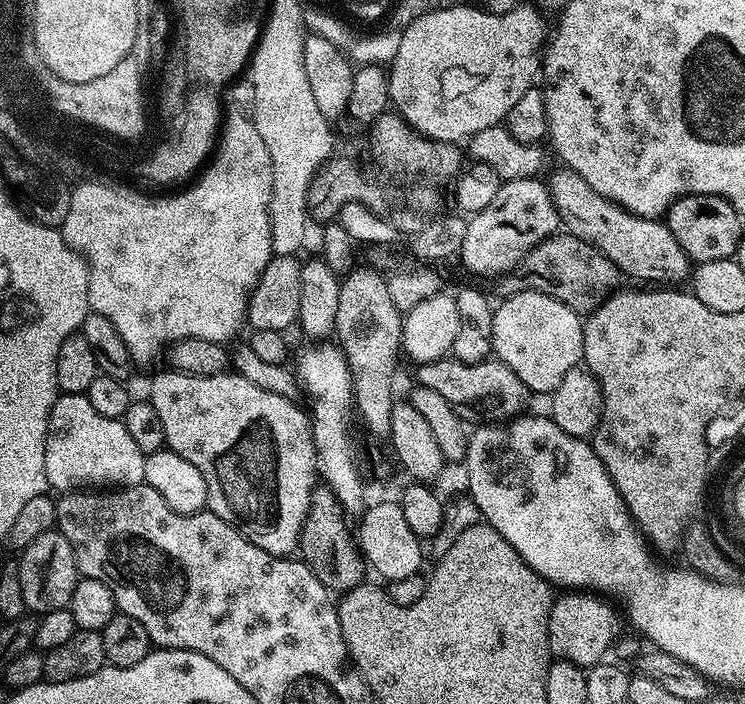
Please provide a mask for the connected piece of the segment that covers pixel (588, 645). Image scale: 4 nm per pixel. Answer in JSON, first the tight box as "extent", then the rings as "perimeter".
{"extent":[548,590,621,670],"perimeter":[[[572,590],[553,599],[548,619],[548,650],[555,659],[572,662],[585,670],[605,659],[608,647],[620,632],[621,617],[607,605],[605,599],[594,594]]]}

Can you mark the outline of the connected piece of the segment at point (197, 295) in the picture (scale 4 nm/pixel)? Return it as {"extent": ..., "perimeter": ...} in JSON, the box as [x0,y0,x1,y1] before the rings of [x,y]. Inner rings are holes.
{"extent":[62,110,274,365],"perimeter":[[[227,110],[222,120],[222,131],[218,136],[218,147],[215,149],[210,163],[199,173],[199,176],[200,181],[193,188],[188,188],[185,192],[178,193],[177,196],[143,196],[142,193],[135,192],[132,188],[119,188],[116,184],[80,184],[77,188],[71,189],[70,211],[66,213],[62,225],[64,243],[69,249],[75,251],[88,266],[89,309],[102,314],[102,318],[106,318],[114,326],[119,343],[122,345],[123,351],[128,353],[133,365],[150,363],[164,347],[165,351],[177,340],[202,338],[215,344],[228,342],[228,339],[240,327],[245,327],[248,298],[260,280],[262,270],[266,270],[268,261],[274,255],[272,235],[270,234],[272,223],[268,213],[272,197],[272,183],[274,182],[270,150],[266,150],[266,142],[262,142],[262,134],[258,134],[256,121],[249,113],[242,110]]]}

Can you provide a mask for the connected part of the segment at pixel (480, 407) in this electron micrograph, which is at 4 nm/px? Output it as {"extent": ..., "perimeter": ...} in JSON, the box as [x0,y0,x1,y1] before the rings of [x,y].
{"extent":[415,358,530,422],"perimeter":[[[445,358],[443,360],[435,360],[429,364],[419,365],[415,369],[419,387],[435,390],[437,394],[442,394],[442,398],[446,398],[446,402],[450,402],[450,406],[454,406],[454,410],[460,419],[465,422],[471,420],[480,420],[476,422],[511,422],[525,411],[524,408],[530,399],[528,388],[522,382],[522,378],[518,378],[518,374],[514,374],[514,370],[510,370],[510,366],[506,366],[495,358],[489,358],[478,362],[477,364],[464,364],[455,358]]]}

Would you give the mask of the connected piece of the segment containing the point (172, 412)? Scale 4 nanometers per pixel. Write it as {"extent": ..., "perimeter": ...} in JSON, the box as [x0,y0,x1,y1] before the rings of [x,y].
{"extent":[150,370,318,557],"perimeter":[[[232,370],[217,376],[191,376],[185,372],[167,371],[160,372],[153,378],[150,399],[154,410],[158,410],[158,418],[162,418],[162,434],[166,447],[174,454],[179,454],[181,458],[186,458],[186,462],[198,466],[198,470],[202,470],[202,478],[206,478],[206,490],[208,491],[207,511],[213,512],[227,524],[235,524],[236,529],[254,546],[275,556],[291,557],[297,551],[300,531],[306,522],[306,514],[312,501],[312,492],[318,486],[316,442],[312,437],[312,422],[309,413],[305,409],[303,412],[296,400],[287,400],[278,394],[266,394],[262,386],[254,386],[254,382],[246,382],[246,378],[237,376]]]}

